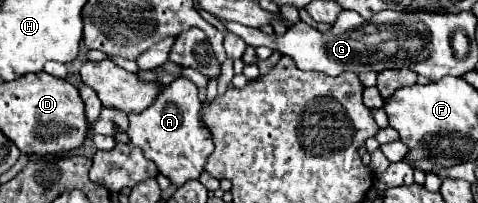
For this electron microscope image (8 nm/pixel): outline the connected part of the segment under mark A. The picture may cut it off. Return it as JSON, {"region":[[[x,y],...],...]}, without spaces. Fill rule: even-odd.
{"region":[[[178,77],[172,83],[158,87],[162,87],[162,91],[158,93],[158,99],[154,99],[154,105],[146,107],[146,111],[128,115],[128,137],[130,143],[140,147],[144,155],[156,163],[162,175],[170,177],[170,181],[180,187],[188,179],[198,179],[204,171],[206,159],[214,151],[214,143],[208,127],[202,123],[202,101],[198,99],[198,87],[186,77]]]}

